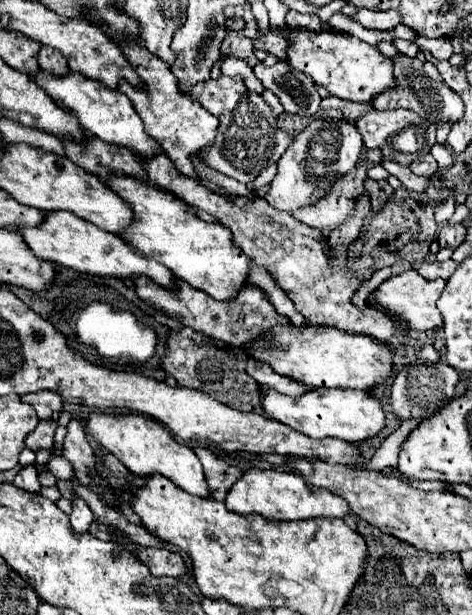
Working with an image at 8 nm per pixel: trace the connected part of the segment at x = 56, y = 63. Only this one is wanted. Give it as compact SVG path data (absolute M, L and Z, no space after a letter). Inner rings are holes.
M43 45L43 47L39 49L37 63L39 63L41 69L51 71L51 73L57 73L57 75L63 75L65 71L69 71L67 61L65 61L65 57L61 55L61 51L57 51L57 49L49 49L47 45Z

